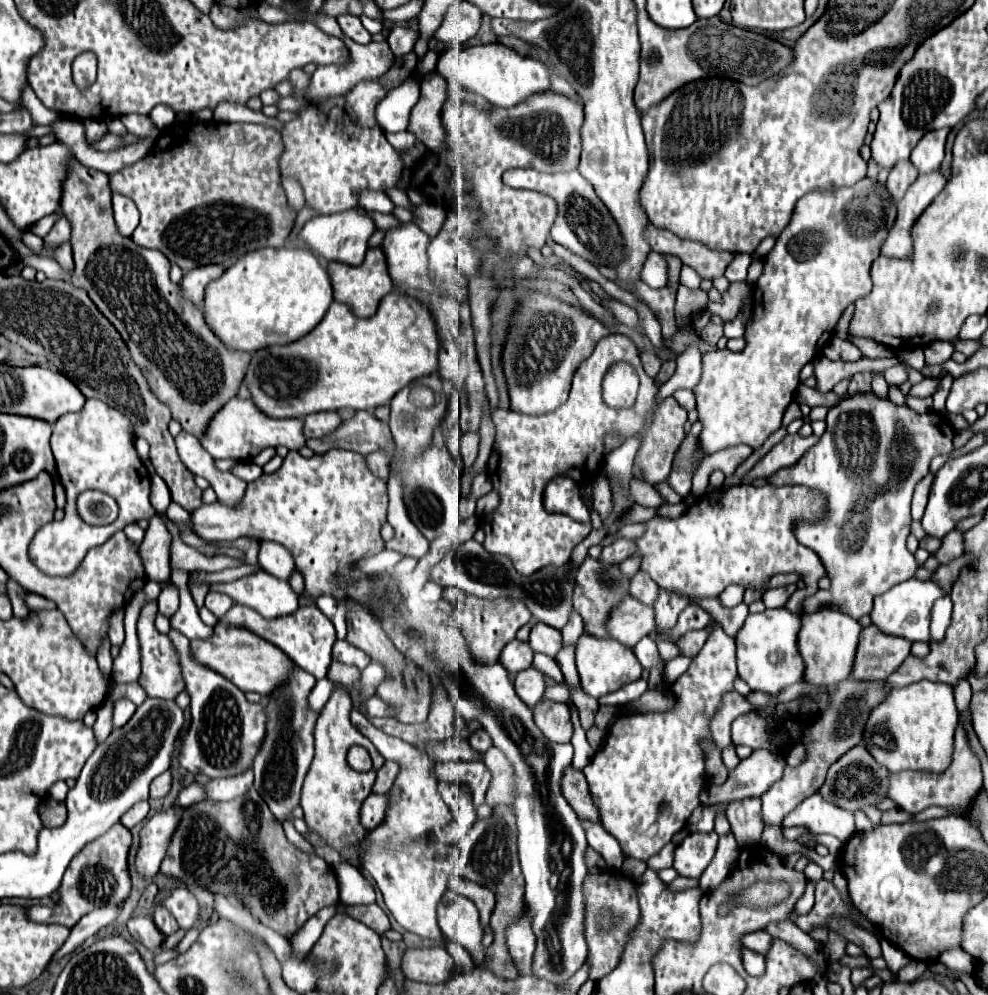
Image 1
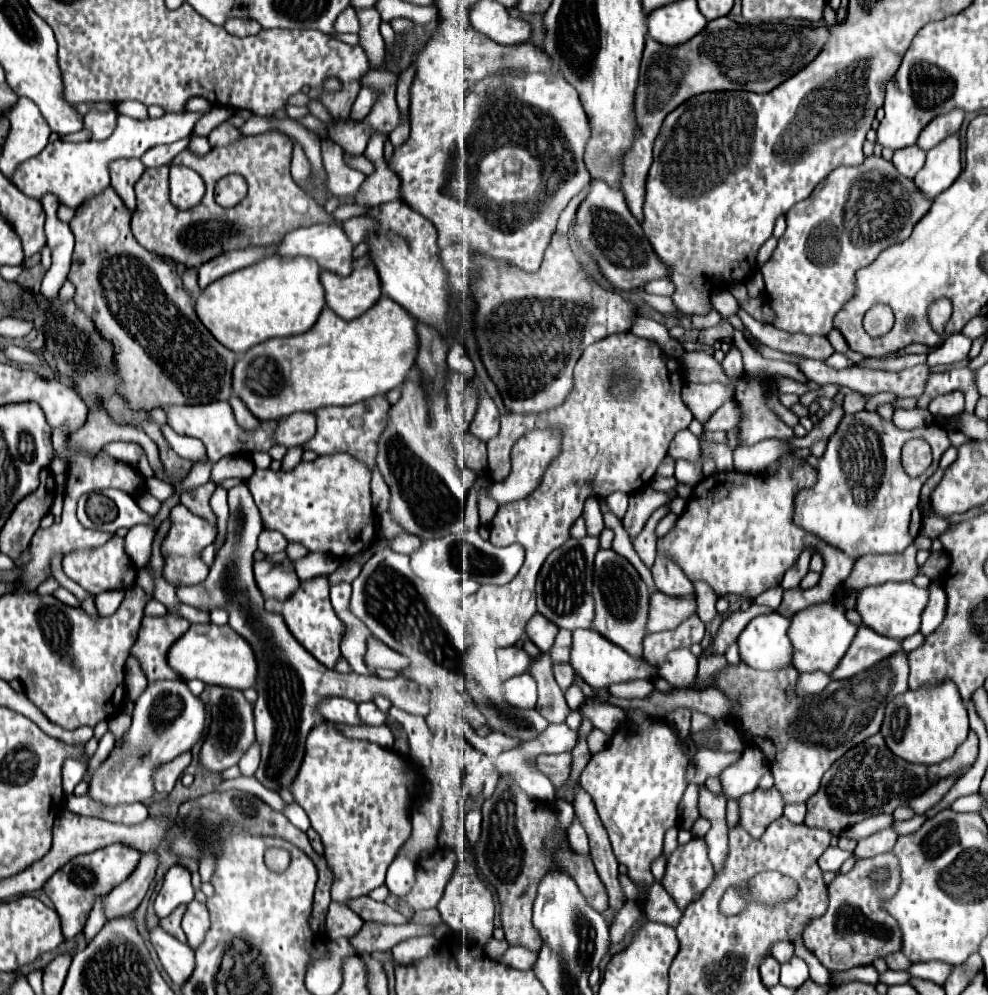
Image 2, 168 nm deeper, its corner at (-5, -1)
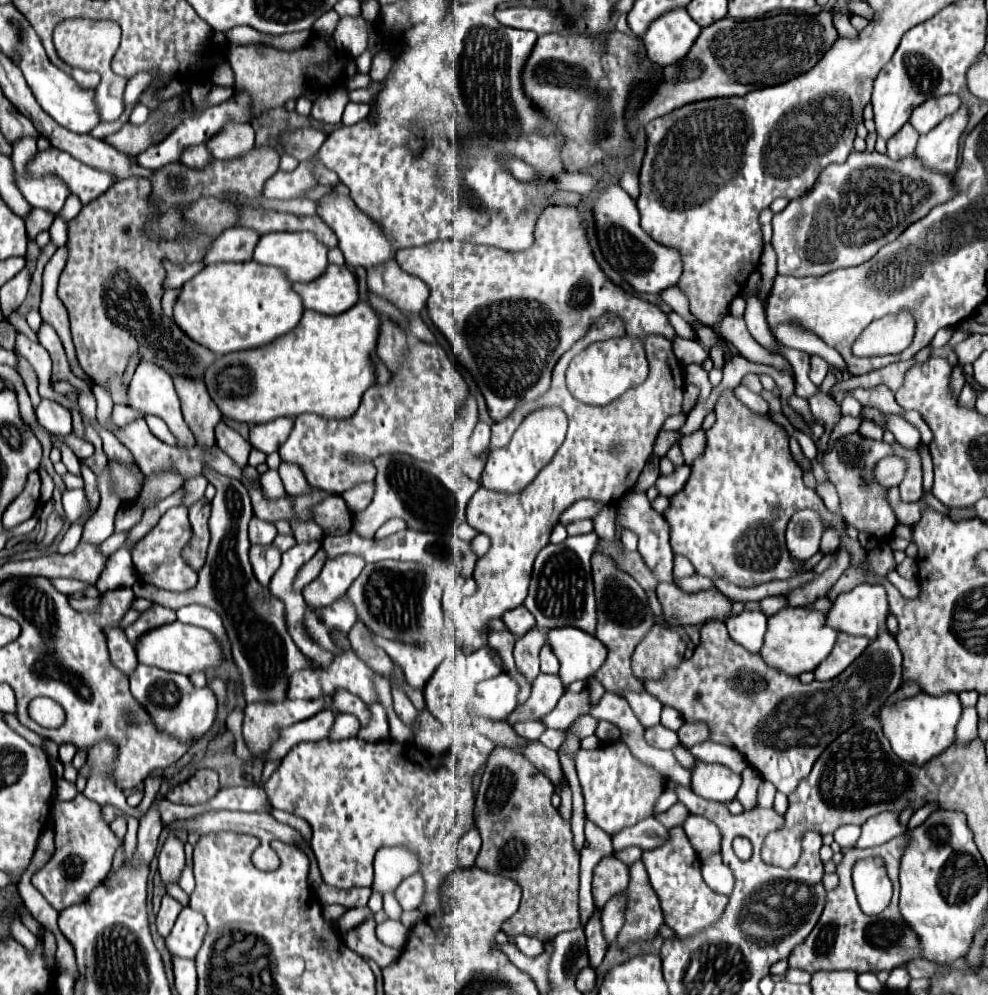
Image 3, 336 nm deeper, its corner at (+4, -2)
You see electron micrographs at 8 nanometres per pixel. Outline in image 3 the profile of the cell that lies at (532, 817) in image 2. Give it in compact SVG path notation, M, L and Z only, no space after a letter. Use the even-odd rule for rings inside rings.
M497 746L485 764L485 772L481 776L481 784L475 796L475 826L483 838L481 852L475 860L475 866L497 874L507 876L517 882L523 890L519 910L503 922L503 932L507 936L535 936L541 942L553 940L559 932L573 930L581 926L579 912L579 850L573 844L571 826L559 816L557 808L551 806L551 796L555 788L551 780L541 774L525 756Z

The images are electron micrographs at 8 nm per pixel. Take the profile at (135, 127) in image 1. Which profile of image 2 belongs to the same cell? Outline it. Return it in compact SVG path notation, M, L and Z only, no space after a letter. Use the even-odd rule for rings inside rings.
M124 101L124 103L120 103L120 113L128 115L128 117L134 117L134 119L148 117L146 105L142 105L140 101Z

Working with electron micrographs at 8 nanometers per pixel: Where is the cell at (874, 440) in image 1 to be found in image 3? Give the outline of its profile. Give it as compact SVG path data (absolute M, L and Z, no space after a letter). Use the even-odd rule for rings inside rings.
M853 432L849 436L843 436L831 444L831 450L823 454L823 470L827 474L827 480L837 488L839 494L839 512L843 520L853 526L857 532L867 532L875 536L877 540L887 540L891 538L897 522L897 516L887 500L887 488L881 486L875 480L875 464L879 458L897 454L907 460L909 470L905 480L899 484L901 500L903 502L917 502L923 496L923 470L921 470L921 454L919 448L909 450L901 446L899 442L885 444L883 440L869 440L863 438L859 432Z

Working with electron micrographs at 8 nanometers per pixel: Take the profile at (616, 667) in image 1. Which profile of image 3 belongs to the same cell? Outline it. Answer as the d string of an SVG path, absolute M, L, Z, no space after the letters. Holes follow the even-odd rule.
M553 628L547 640L559 658L559 676L565 686L575 680L589 680L607 658L607 648L593 634L581 632L579 628Z

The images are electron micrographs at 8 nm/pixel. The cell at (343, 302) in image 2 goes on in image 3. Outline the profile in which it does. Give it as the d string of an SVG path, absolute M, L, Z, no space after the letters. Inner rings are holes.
M329 264L325 274L313 282L297 282L293 290L303 298L303 306L321 314L337 316L353 308L359 300L359 284L347 266Z

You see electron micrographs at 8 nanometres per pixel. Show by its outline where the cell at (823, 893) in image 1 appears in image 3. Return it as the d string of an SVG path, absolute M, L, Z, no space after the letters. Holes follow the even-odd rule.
M907 832L893 838L893 842L865 848L865 850L849 850L843 856L843 862L837 866L839 886L831 892L827 892L823 914L815 926L815 930L793 948L789 956L789 966L797 966L809 974L819 970L853 970L857 974L861 972L879 972L879 970L893 970L901 964L907 964L909 960L915 960L919 954L919 942L913 930L905 924L905 920L899 914L897 898L899 898L899 858L903 852L903 846L907 842ZM867 856L881 856L887 866L887 874L893 882L893 898L891 904L877 916L867 916L859 908L859 902L855 898L853 882L851 882L851 868L857 860Z

